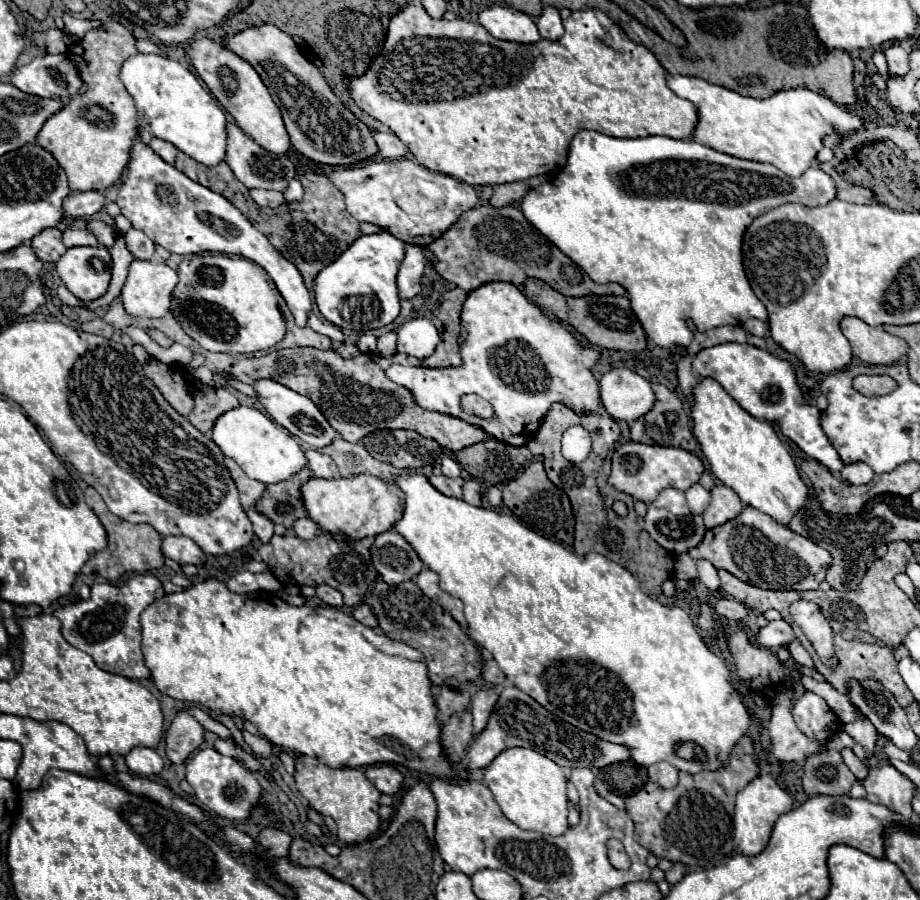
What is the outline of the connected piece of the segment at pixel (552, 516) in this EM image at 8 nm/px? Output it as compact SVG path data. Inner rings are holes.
M532 462L522 472L520 478L508 482L502 490L502 500L526 528L534 530L536 534L540 534L544 538L562 542L566 546L572 544L572 540L574 540L574 514L570 508L570 500L564 494L564 502L562 502L562 492L560 492L560 488L556 488L548 480L542 462Z

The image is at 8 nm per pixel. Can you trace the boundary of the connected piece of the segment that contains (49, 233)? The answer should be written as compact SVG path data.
M46 228L28 244L42 262L56 262L66 252L66 246L62 244L62 232L58 228Z

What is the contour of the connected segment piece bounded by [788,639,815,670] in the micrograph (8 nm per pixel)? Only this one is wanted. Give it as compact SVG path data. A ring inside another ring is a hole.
M794 639L788 645L788 650L795 662L799 663L800 665L806 665L806 667L809 667L815 670L814 664L810 655L805 650L805 648L800 644L798 639Z

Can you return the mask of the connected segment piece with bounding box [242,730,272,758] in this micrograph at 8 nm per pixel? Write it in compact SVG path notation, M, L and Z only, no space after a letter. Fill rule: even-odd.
M242 730L242 734L244 734L244 740L246 740L246 744L252 748L252 752L256 754L256 756L272 756L272 744L268 742L268 740L264 740L264 738L260 738L260 736L254 736L254 734L250 734L248 730Z

